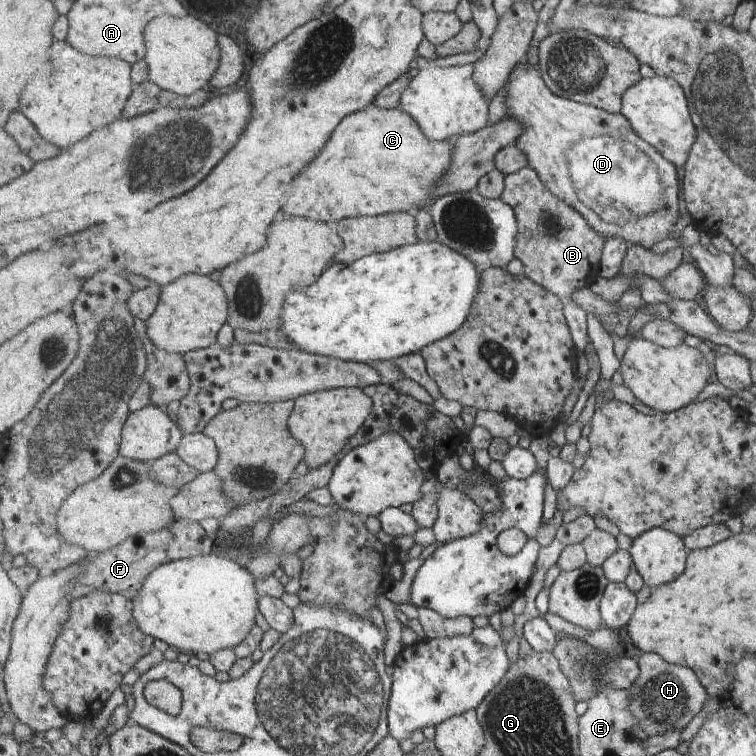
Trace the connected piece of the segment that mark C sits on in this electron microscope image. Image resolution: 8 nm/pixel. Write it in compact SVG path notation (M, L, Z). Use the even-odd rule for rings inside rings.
M373 102L337 125L337 134L321 158L293 180L285 212L335 225L348 218L415 213L431 207L437 200L434 191L452 168L455 141L434 141L401 106L386 109Z

